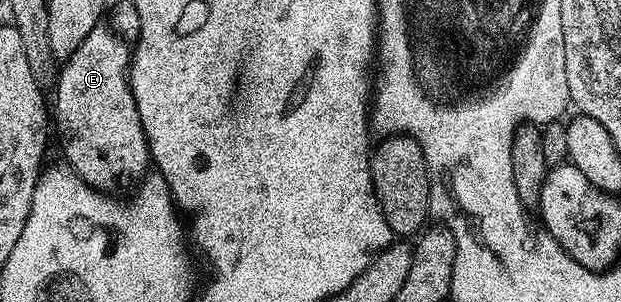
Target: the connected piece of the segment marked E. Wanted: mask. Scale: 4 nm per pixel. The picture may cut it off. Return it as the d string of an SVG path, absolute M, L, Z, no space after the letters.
M100 25L58 68L53 94L53 131L59 134L66 166L104 193L134 188L152 162L129 72L132 48L111 27Z

